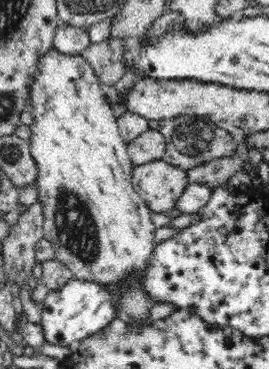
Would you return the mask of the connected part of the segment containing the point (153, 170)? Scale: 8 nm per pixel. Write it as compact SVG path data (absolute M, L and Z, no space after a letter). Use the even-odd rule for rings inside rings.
M165 160L134 166L132 182L135 191L155 213L176 209L177 200L189 185L187 172Z

